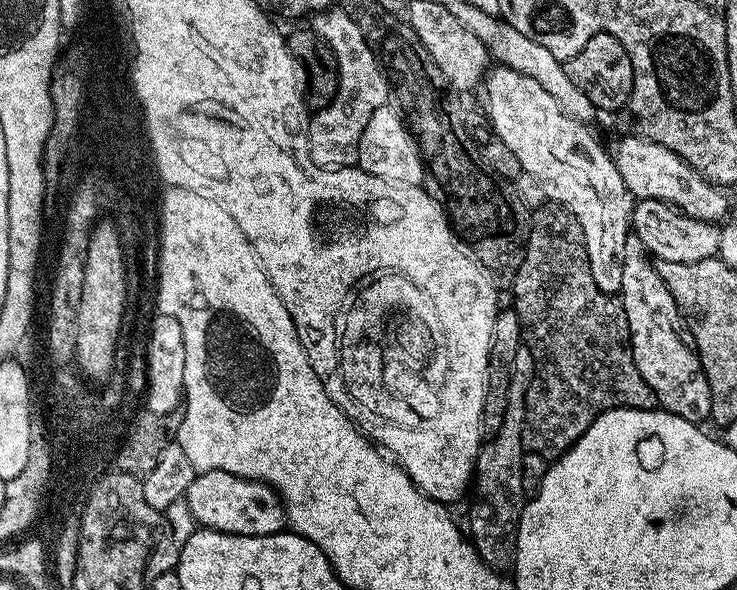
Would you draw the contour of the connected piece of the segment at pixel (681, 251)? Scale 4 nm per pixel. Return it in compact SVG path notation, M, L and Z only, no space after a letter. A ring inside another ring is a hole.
M636 200L630 217L630 228L656 260L698 262L719 253L721 229L713 221L696 220L692 216L686 216L661 200Z

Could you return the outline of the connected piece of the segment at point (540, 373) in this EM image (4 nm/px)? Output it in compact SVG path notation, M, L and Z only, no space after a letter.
M545 202L540 208L535 209L531 213L528 226L528 245L524 247L522 266L517 270L516 277L510 281L510 288L512 288L513 298L516 299L514 301L514 307L520 319L520 331L522 333L523 343L530 350L530 354L536 363L536 376L532 379L532 384L528 388L526 402L524 403L524 438L527 451L542 454L545 460L551 462L559 458L563 452L568 451L574 442L578 442L578 438L582 438L582 434L592 425L594 418L598 418L606 410L623 407L657 407L654 390L650 390L650 386L646 386L646 378L642 378L642 374L638 374L638 366L632 357L630 326L626 322L624 305L620 303L615 295L598 290L598 282L594 282L594 274L590 270L582 226L560 204Z

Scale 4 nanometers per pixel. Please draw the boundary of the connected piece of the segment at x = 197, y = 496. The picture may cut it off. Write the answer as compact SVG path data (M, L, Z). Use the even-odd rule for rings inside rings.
M226 470L197 472L186 490L183 503L199 527L239 536L273 536L286 528L284 501L269 484L247 480Z

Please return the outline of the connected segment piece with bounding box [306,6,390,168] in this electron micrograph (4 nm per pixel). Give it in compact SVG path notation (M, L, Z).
M333 6L326 12L311 17L310 27L330 46L338 66L338 90L325 108L317 108L308 121L306 151L311 163L320 168L350 168L358 161L358 146L362 142L362 130L370 122L374 110L385 107L390 100L390 81L374 48L363 36L359 24L349 15Z

